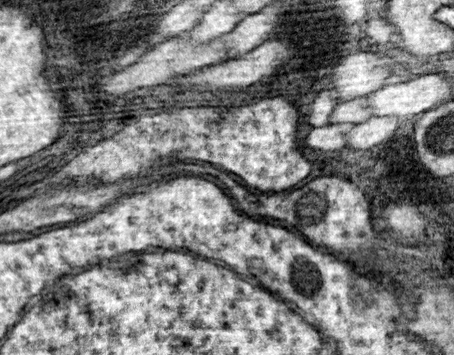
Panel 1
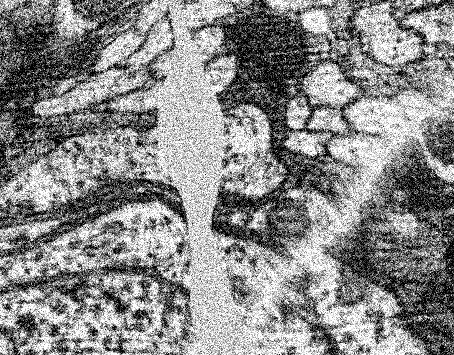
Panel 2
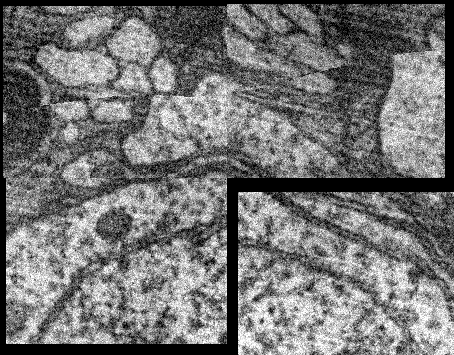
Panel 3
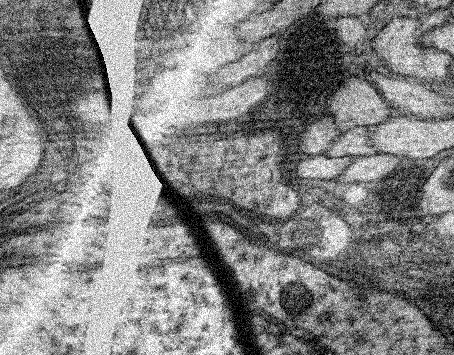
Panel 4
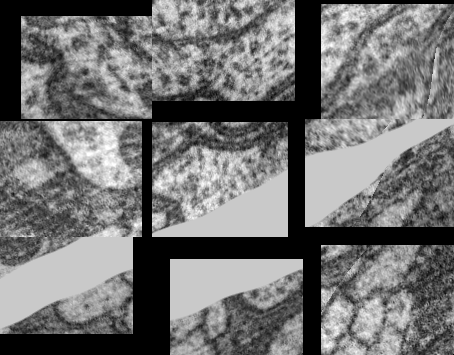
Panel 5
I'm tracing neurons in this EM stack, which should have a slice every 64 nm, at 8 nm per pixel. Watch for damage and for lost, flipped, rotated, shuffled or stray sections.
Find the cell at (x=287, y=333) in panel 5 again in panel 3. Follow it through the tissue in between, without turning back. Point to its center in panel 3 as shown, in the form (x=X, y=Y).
(x=238, y=50)

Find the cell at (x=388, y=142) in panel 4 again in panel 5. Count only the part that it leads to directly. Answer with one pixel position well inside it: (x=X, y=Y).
(x=77, y=305)

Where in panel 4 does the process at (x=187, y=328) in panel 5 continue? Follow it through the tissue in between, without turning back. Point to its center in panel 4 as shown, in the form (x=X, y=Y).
(x=351, y=144)

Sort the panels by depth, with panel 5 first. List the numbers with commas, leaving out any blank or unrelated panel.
5, 1, 2, 3, 4

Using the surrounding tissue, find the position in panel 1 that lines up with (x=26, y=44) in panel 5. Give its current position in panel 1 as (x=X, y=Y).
(x=417, y=351)

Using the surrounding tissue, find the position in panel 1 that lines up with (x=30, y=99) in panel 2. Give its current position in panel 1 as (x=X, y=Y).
(x=91, y=75)

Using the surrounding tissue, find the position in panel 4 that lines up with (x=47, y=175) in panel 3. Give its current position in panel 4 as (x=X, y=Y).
(x=366, y=236)

